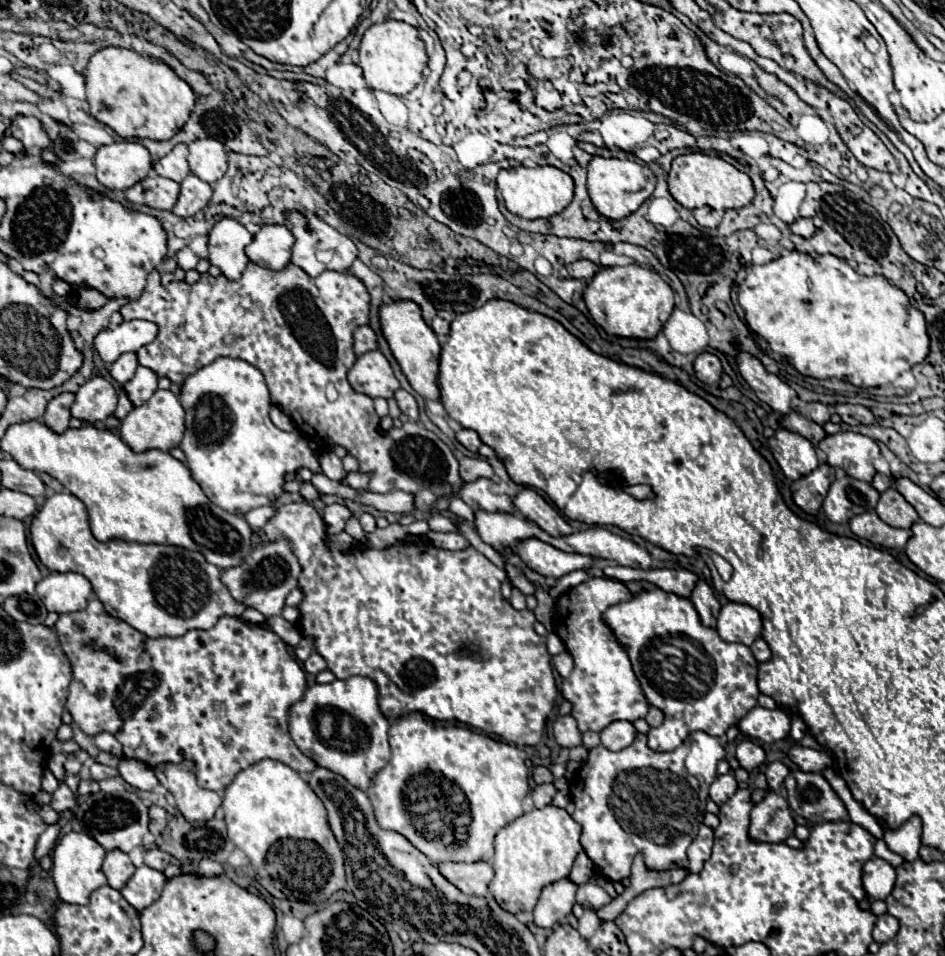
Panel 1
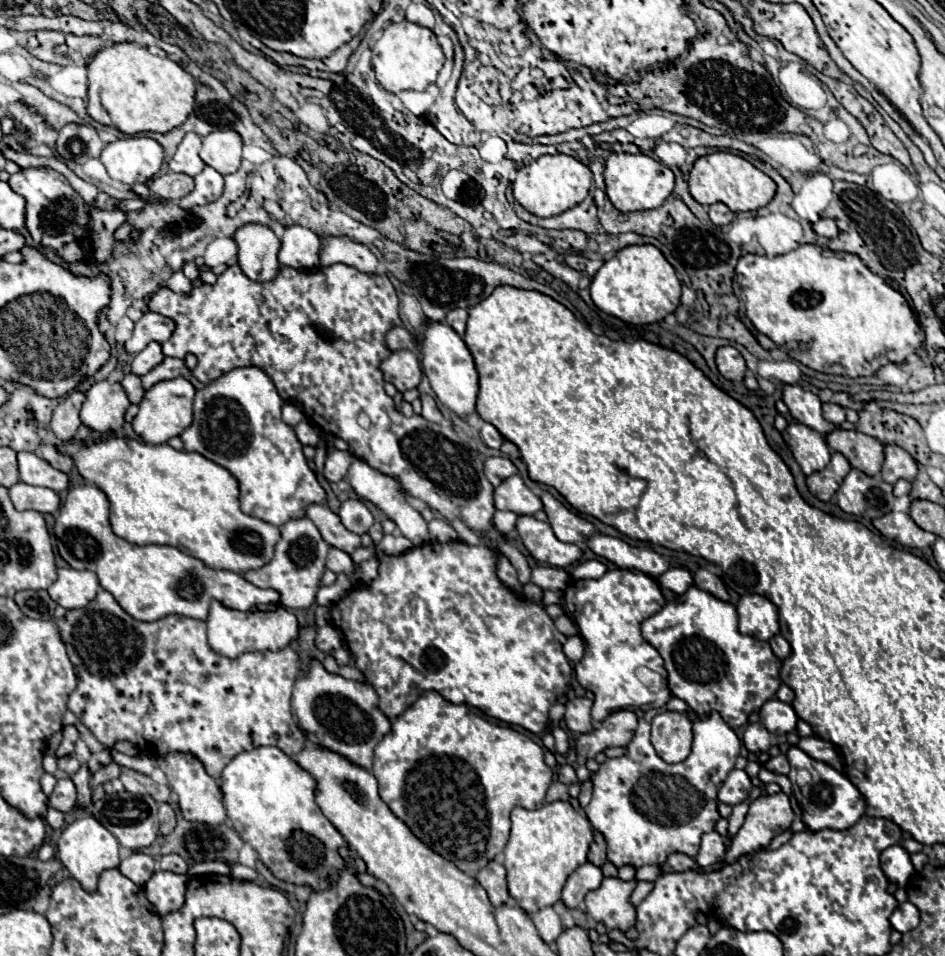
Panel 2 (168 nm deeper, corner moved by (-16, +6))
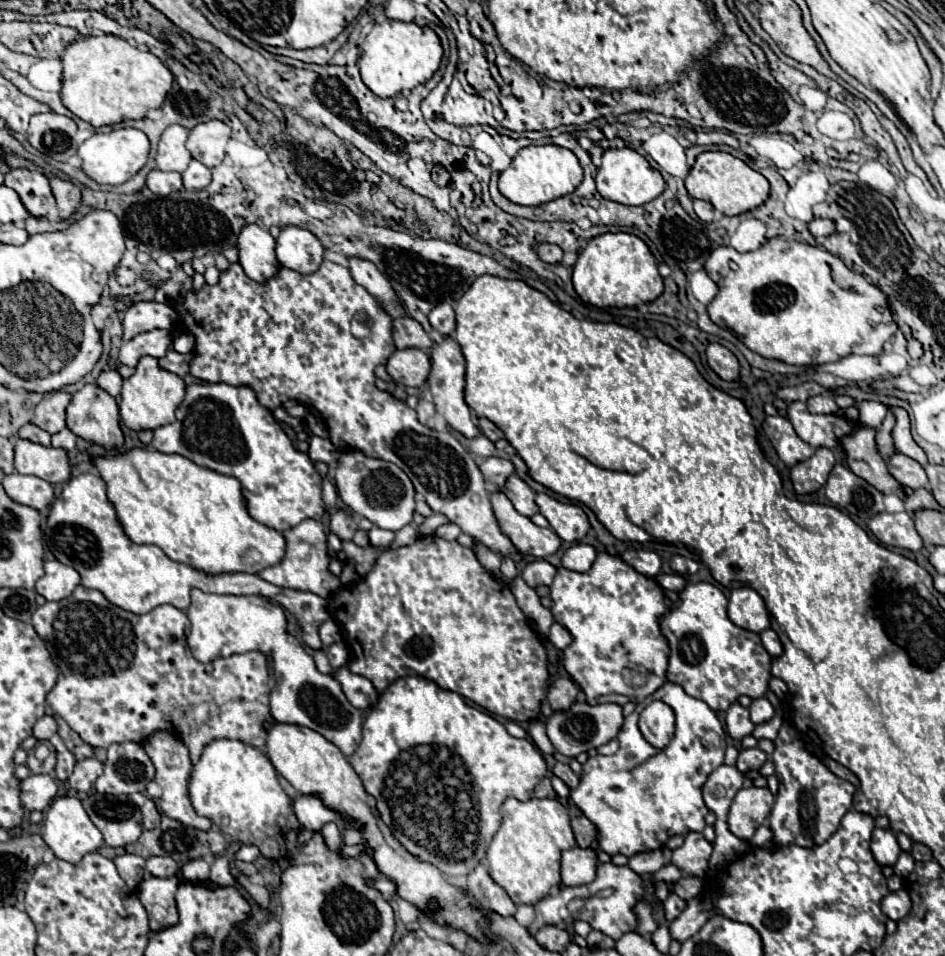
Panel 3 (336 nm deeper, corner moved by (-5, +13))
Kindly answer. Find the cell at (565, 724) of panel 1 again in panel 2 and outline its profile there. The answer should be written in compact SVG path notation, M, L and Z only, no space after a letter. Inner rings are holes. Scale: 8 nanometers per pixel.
M572 698L566 702L566 712L564 712L564 720L568 724L568 728L576 734L580 732L590 732L592 730L592 718L590 718L590 710L592 710L592 702L588 698Z

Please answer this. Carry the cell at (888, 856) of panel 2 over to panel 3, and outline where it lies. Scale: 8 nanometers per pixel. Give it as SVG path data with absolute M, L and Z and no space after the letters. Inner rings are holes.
M875 829L873 831L873 839L871 839L871 853L875 857L875 861L881 865L881 867L891 867L895 865L899 853L901 853L901 847L893 835L893 831L887 831L887 829Z

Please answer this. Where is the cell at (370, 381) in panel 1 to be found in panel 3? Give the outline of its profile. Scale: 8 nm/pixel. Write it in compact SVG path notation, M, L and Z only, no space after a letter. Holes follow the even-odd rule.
M409 347L409 349L397 349L387 359L385 367L395 383L401 383L405 387L423 387L431 363L429 355L423 349Z

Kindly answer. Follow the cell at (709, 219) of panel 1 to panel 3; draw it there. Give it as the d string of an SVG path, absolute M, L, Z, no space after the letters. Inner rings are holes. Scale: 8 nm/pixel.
M695 199L695 201L693 201L693 207L695 207L695 213L697 213L697 217L699 217L701 221L713 221L715 209L713 209L713 205L709 205L709 201L699 201L699 199Z

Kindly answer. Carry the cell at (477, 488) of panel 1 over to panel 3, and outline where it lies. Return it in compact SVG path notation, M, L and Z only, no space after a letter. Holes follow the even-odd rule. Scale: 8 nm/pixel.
M513 473L513 477L509 477L509 481L505 481L505 485L501 487L501 491L513 501L515 509L517 509L521 515L531 517L533 513L537 513L535 491L531 491L515 473Z

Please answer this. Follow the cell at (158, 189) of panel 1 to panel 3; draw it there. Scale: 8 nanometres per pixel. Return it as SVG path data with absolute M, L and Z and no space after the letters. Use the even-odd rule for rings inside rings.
M153 169L149 175L147 175L147 187L157 193L157 195L169 195L173 191L179 191L181 189L181 175L179 173L165 173L165 171L159 171L159 169Z

